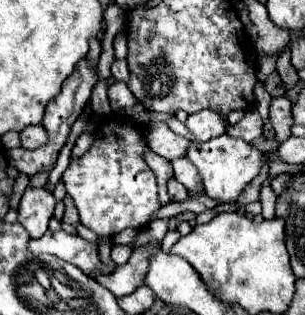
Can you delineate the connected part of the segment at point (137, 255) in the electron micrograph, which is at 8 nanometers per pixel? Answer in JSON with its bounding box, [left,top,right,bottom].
[98,250,148,298]

